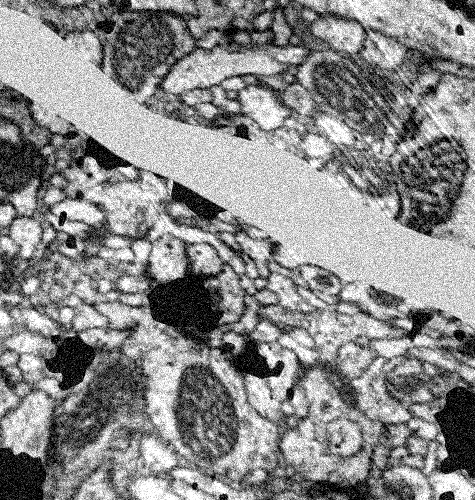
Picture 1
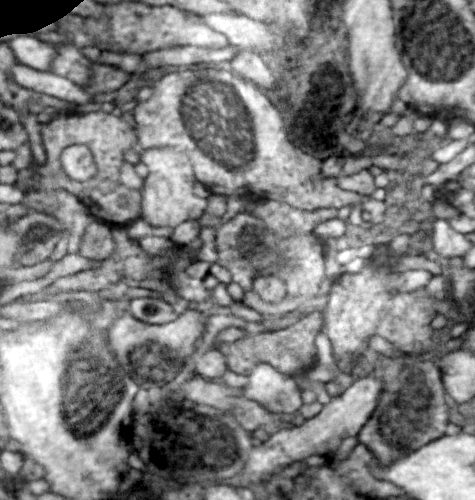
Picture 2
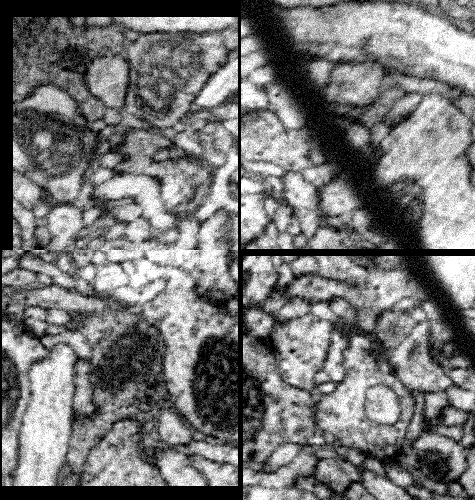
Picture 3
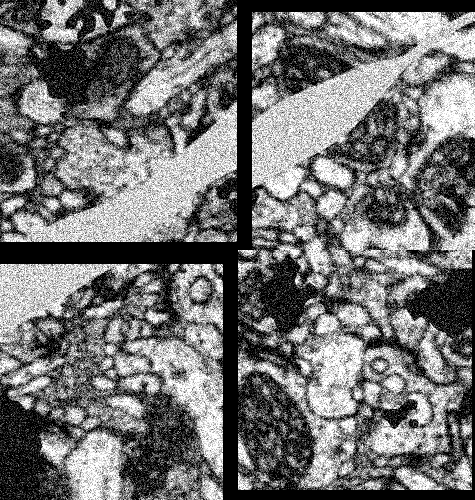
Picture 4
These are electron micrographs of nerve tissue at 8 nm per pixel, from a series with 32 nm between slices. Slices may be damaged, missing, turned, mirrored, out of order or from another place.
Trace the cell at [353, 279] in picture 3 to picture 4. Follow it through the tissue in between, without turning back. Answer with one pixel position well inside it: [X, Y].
[320, 259]

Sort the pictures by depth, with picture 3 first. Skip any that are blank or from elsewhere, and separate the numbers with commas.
3, 1, 2, 4

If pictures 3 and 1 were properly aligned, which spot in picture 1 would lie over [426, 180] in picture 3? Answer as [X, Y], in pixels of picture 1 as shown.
[465, 142]

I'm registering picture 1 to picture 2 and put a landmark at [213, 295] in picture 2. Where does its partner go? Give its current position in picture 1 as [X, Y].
[260, 270]

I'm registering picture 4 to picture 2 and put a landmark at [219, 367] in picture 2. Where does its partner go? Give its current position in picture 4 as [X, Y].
[322, 198]

